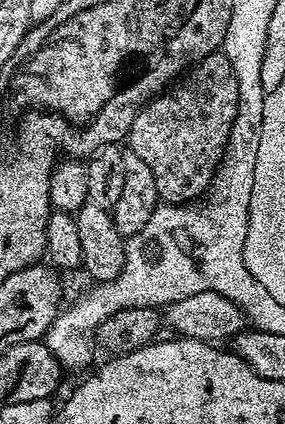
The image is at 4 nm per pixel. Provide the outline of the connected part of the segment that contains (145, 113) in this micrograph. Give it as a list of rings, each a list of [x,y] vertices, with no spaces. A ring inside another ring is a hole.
[[[218,50],[192,65],[176,83],[154,96],[134,116],[132,123],[127,128],[129,131],[128,147],[136,152],[139,158],[143,158],[143,162],[147,162],[147,166],[153,168],[157,195],[164,203],[197,202],[208,193],[209,185],[213,182],[213,175],[217,173],[217,168],[221,165],[238,106],[237,75],[232,62],[226,58],[224,51]]]

